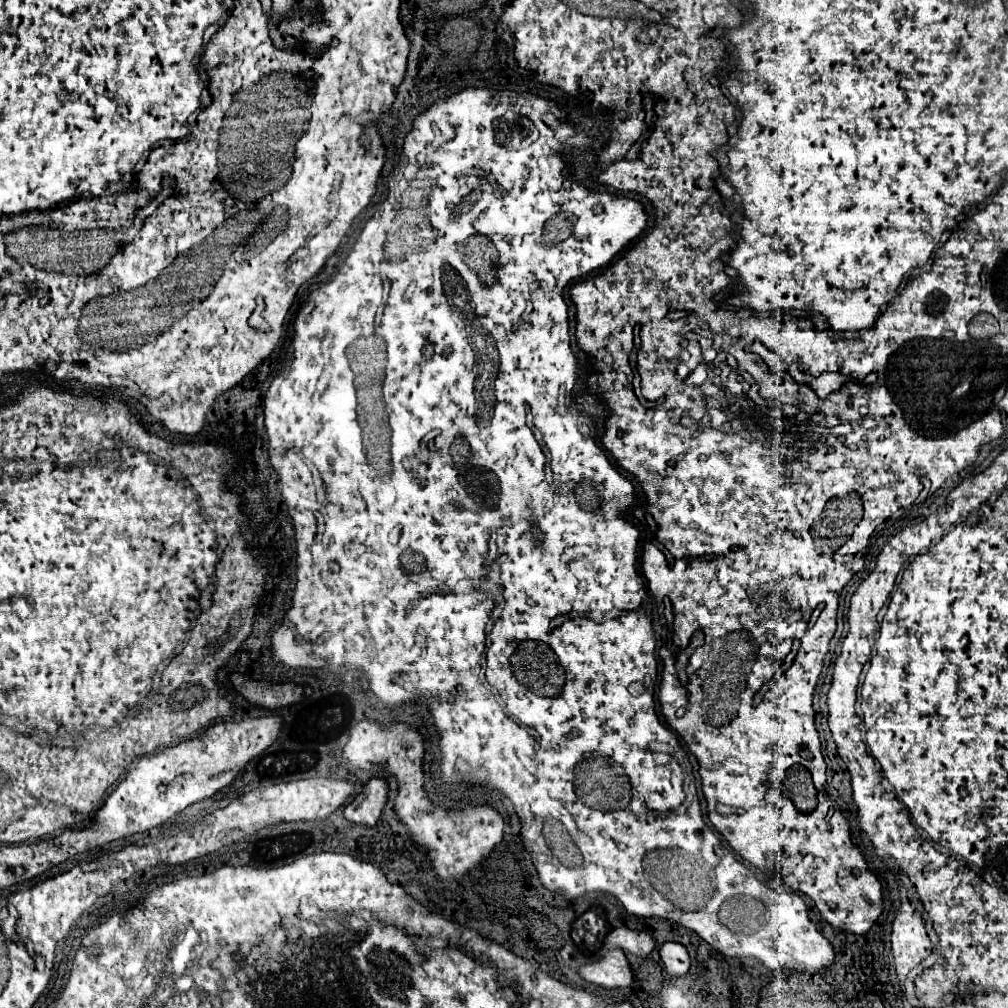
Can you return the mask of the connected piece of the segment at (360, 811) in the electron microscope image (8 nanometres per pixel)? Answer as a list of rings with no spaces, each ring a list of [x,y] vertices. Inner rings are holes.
[[[371,777],[363,791],[345,807],[345,819],[351,823],[361,823],[367,827],[373,827],[377,819],[381,817],[381,811],[387,803],[389,785],[383,777]]]

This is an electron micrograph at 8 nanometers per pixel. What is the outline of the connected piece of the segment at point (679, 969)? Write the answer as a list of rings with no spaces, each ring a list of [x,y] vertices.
[[[663,943],[663,947],[659,949],[659,955],[669,971],[669,975],[685,975],[689,971],[689,953],[681,943]]]

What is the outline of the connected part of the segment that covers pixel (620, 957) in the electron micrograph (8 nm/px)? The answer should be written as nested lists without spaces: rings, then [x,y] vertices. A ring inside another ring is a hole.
[[[613,949],[599,961],[579,967],[579,975],[589,983],[595,983],[607,989],[627,987],[633,981],[629,961],[621,949]]]

